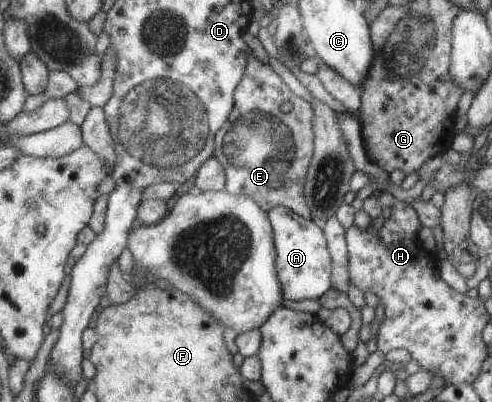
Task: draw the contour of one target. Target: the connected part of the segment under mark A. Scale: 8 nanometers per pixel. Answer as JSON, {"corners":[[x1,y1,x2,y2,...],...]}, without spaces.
{"corners":[[281,206,271,208,266,216,273,232,276,251,274,266,283,297,290,301,319,299,333,285,330,280,332,263,321,225]]}

